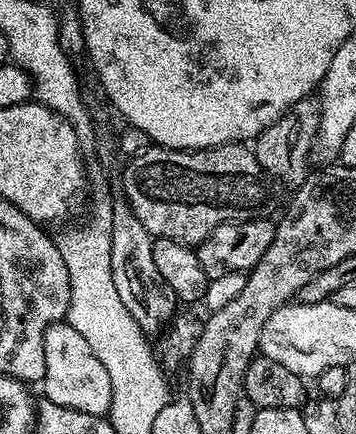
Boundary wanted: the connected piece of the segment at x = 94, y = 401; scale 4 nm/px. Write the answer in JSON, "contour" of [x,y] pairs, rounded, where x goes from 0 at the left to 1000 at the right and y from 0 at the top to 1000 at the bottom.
{"contour":[[[185,744],[143,749],[121,774],[126,859],[115,880],[129,922],[208,952],[244,952],[253,961],[287,963],[312,947],[312,885],[284,832],[250,809],[250,795],[211,756]]]}

